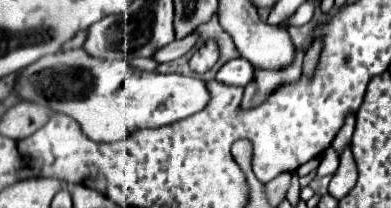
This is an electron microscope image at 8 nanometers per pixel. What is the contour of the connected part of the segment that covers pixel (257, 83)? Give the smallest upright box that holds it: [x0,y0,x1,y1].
[243,46,305,106]

